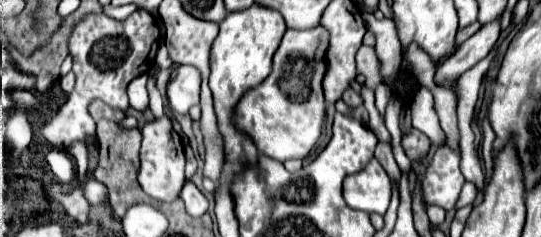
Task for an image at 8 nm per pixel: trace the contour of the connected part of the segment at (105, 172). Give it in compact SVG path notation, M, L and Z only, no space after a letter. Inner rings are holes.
M98 121L96 127L96 137L100 143L100 159L98 159L98 167L94 171L94 177L104 183L110 191L110 205L114 209L116 217L124 217L126 211L136 205L136 203L150 203L154 207L158 207L158 203L152 197L146 197L146 193L142 193L142 189L138 189L138 181L136 181L136 173L138 173L138 163L134 163L134 159L140 155L140 129L120 129L118 123L112 121Z

